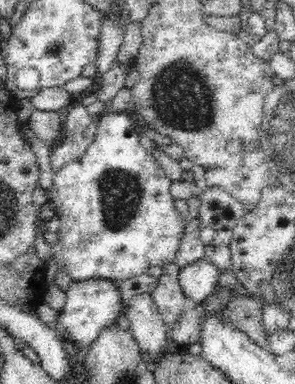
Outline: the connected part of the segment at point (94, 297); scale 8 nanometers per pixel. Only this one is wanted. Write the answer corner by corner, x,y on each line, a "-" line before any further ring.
87,279
82,281
71,281
65,287
66,297
63,307
56,311
53,325
55,335
59,341
73,343
75,351
83,351
92,343
92,339
99,330
111,320
119,318
125,310
125,301
121,301
119,294
115,292
113,284
109,280

